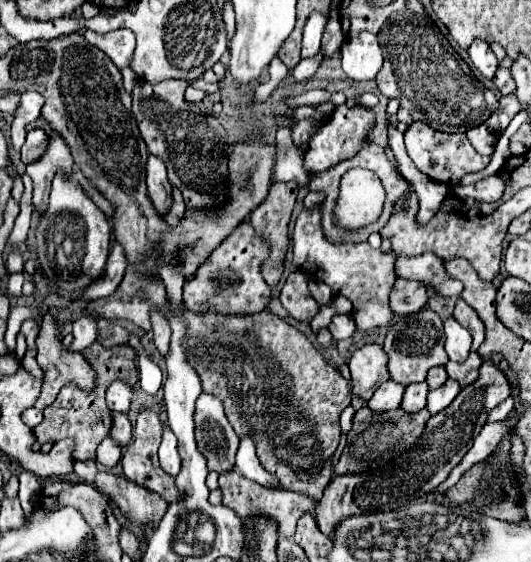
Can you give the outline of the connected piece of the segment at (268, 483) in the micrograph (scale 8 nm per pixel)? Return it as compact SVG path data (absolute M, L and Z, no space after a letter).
M241 438L241 446L237 450L237 470L245 478L255 481L264 487L273 488L273 486L279 486L277 476L269 474L259 462L259 458L255 454L253 440L249 440L249 438Z

